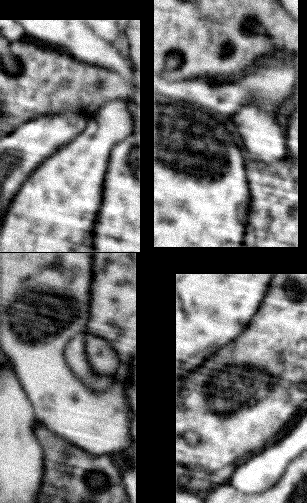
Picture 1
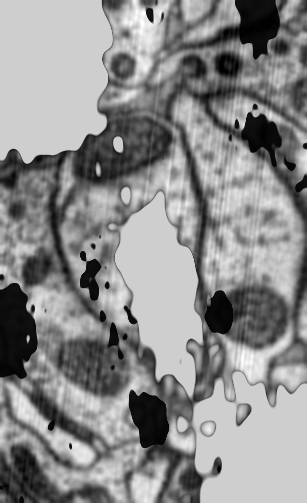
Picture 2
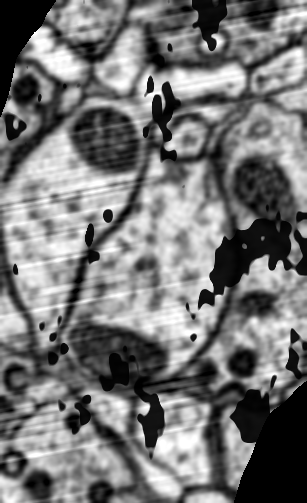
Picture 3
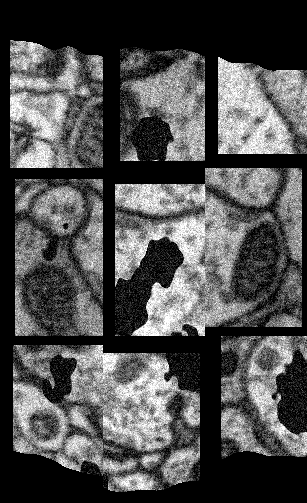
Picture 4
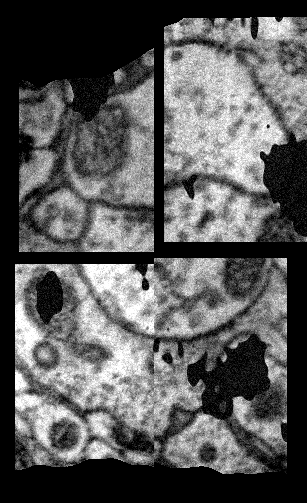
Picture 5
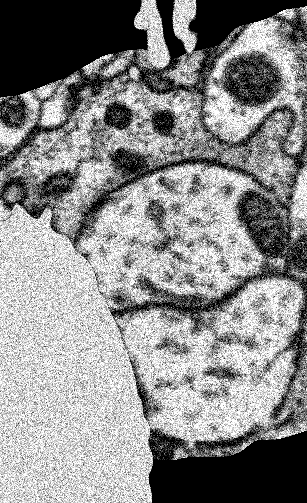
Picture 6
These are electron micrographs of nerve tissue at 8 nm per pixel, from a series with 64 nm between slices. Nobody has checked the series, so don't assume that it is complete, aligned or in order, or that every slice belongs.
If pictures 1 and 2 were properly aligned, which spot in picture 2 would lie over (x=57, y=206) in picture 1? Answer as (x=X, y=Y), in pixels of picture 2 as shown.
(x=235, y=187)

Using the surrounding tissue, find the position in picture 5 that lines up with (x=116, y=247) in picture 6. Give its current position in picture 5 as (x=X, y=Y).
(x=132, y=277)

